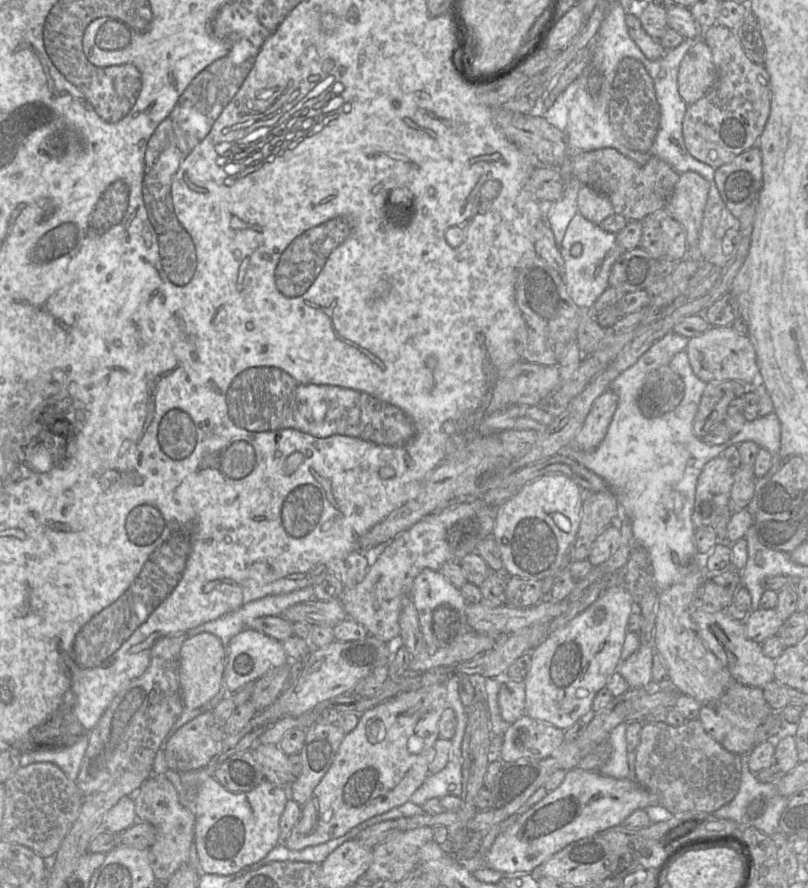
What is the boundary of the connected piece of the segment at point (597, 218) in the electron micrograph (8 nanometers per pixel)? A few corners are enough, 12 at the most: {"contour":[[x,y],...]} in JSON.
{"contour":[[587,185],[579,213],[596,225],[614,213],[609,197]]}

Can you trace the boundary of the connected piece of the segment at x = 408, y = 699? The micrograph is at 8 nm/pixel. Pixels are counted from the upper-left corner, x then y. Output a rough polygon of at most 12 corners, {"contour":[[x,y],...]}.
{"contour":[[445,684],[359,715],[285,840],[325,843],[407,801]]}

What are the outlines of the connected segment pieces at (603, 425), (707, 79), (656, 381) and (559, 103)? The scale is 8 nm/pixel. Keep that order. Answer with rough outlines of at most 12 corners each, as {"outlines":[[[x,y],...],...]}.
{"outlines":[[[606,390],[598,397],[573,445],[597,448],[606,436],[618,396]],[[698,40],[683,57],[678,92],[689,105],[716,80],[708,45]],[[669,365],[644,381],[639,408],[648,417],[673,411],[684,382]],[[575,79],[550,108],[539,97],[529,114],[543,117],[565,132],[577,89]]]}

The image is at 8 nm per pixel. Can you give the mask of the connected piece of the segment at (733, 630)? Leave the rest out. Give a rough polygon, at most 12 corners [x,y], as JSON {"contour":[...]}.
{"contour":[[707,612],[691,618],[734,682],[762,689],[775,660],[748,638],[744,621]]}

